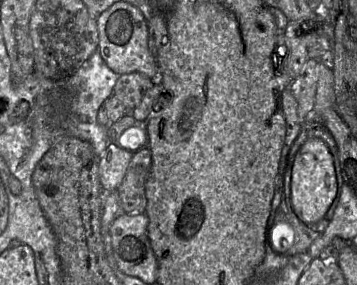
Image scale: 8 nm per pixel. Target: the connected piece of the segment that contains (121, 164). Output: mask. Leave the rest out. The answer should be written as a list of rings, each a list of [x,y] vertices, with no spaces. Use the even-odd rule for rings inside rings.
[[[110,144],[99,162],[99,179],[104,192],[116,191],[122,183],[133,153]]]

